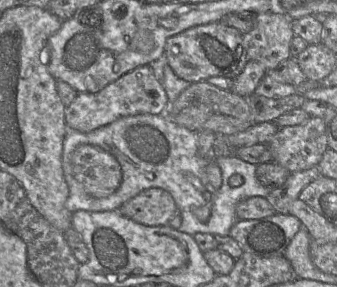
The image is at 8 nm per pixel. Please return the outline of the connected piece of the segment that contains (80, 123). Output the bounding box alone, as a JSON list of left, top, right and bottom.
[65,65,169,133]

